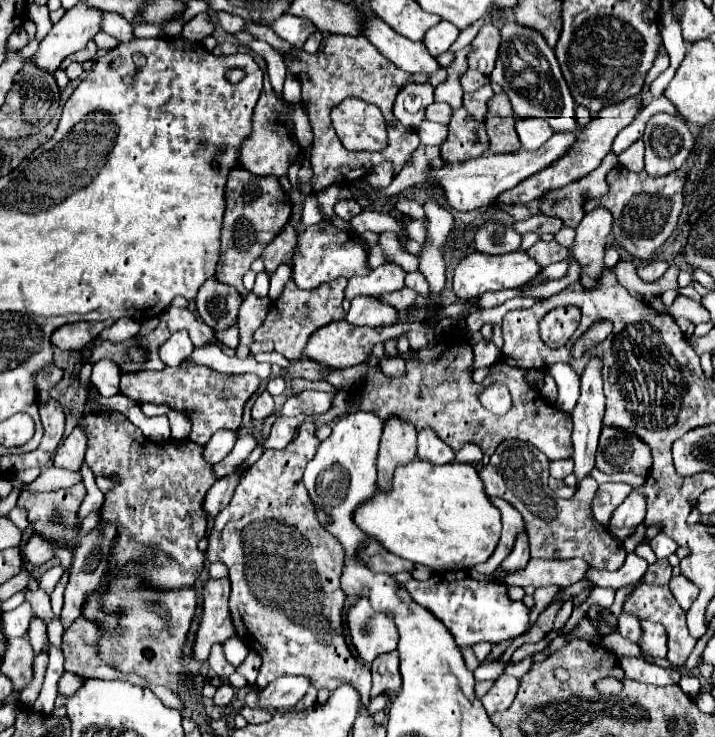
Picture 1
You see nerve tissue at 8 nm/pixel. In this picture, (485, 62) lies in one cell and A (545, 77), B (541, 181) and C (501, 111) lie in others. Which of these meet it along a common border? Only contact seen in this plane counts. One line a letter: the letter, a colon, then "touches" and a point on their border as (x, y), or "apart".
A: touches (497, 50)
B: apart
C: apart

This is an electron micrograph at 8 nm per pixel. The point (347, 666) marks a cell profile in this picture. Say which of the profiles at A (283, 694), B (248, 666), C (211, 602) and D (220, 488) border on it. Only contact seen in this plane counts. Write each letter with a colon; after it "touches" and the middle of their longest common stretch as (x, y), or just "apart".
A: touches (288, 675)
B: touches (260, 664)
C: touches (229, 607)
D: touches (231, 497)

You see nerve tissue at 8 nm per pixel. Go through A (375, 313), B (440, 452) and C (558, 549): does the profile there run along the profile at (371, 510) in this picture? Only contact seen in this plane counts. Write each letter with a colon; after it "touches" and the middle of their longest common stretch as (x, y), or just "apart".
A: apart
B: touches (433, 462)
C: touches (482, 485)

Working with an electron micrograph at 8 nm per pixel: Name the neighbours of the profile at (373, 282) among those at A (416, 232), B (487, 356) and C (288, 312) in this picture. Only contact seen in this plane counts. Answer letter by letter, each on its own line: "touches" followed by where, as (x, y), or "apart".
A: apart
B: apart
C: touches (345, 287)

